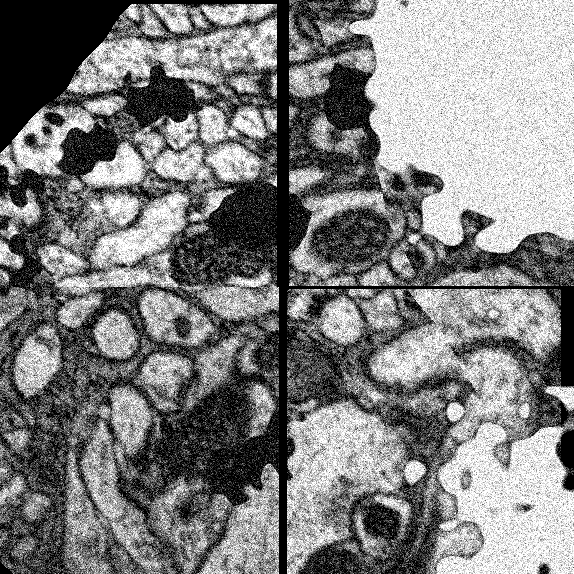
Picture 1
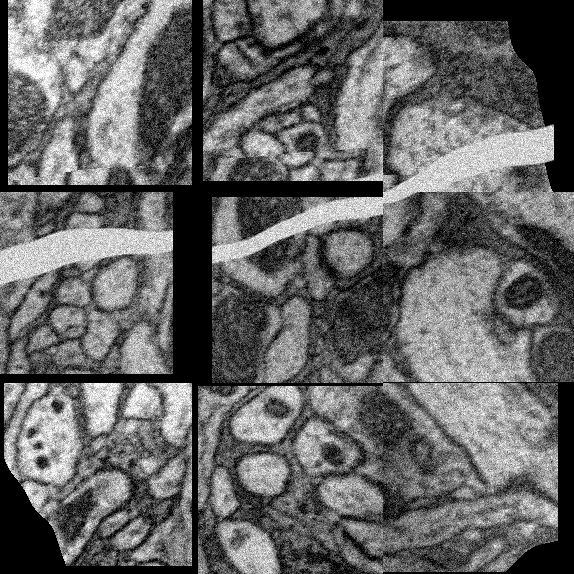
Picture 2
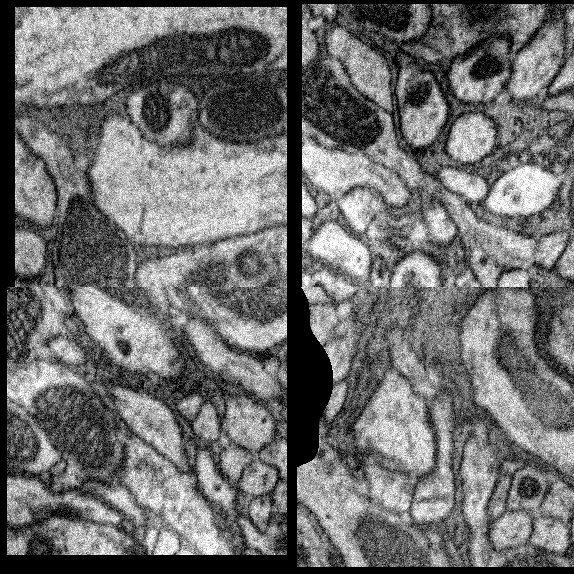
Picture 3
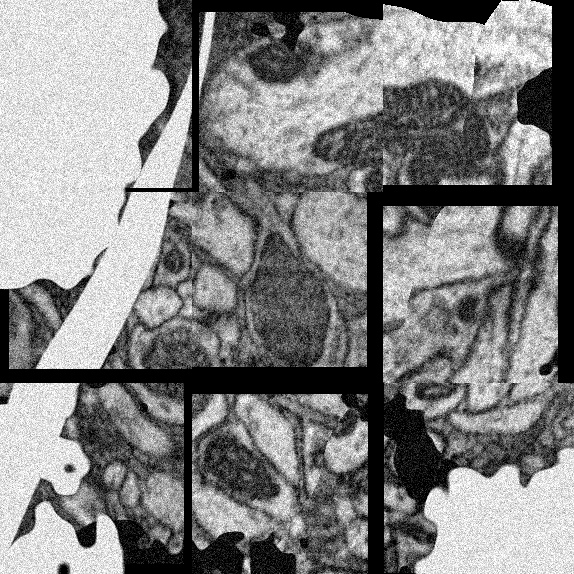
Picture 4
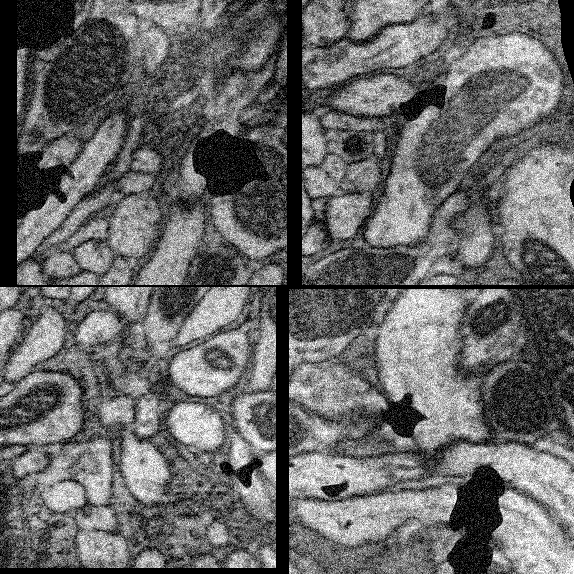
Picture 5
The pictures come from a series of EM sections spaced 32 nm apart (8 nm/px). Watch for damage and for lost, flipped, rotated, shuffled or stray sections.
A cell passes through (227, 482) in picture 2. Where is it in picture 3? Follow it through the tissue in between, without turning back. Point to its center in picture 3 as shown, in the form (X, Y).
(473, 188)

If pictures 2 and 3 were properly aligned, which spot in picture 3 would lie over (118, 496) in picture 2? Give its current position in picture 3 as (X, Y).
(427, 279)

